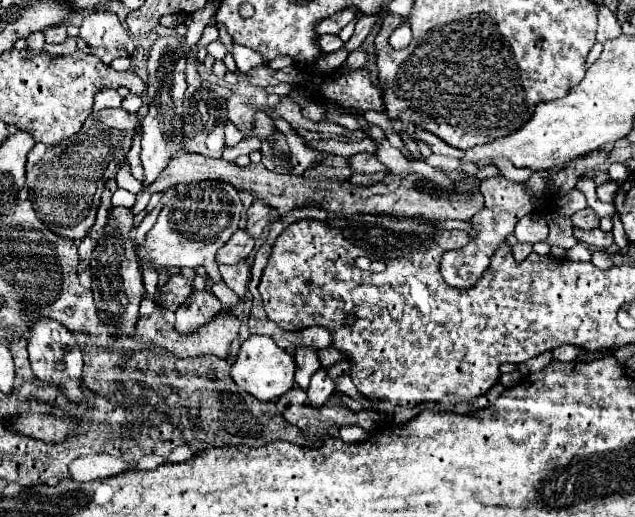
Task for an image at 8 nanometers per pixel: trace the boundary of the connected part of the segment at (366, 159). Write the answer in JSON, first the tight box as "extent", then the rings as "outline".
{"extent":[347,152,385,172],"outline":[[[367,152],[353,154],[347,160],[349,160],[351,172],[379,172],[379,170],[385,172],[385,166],[373,154],[367,154]]]}

